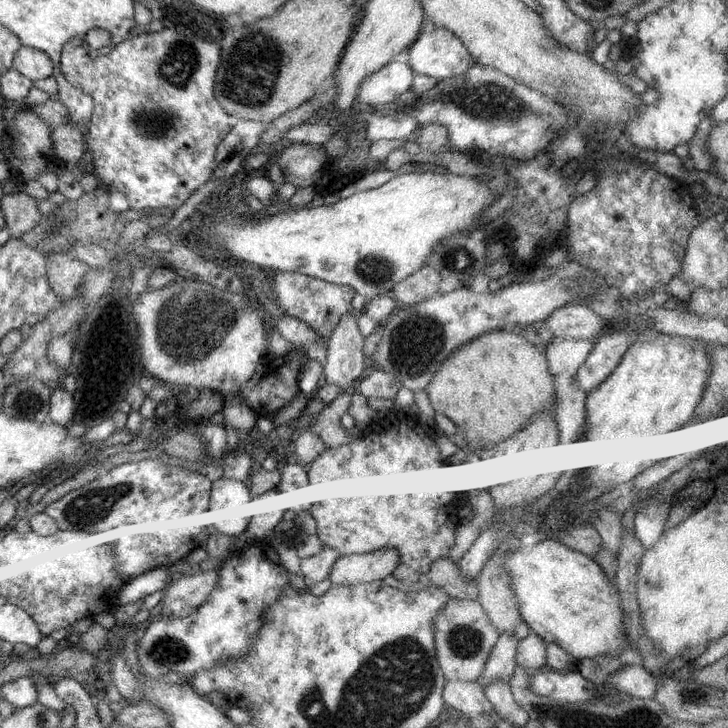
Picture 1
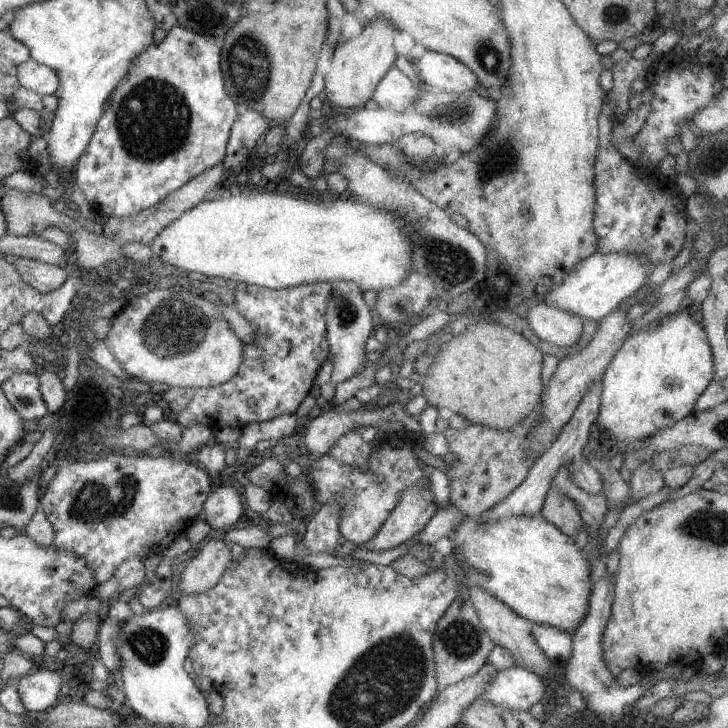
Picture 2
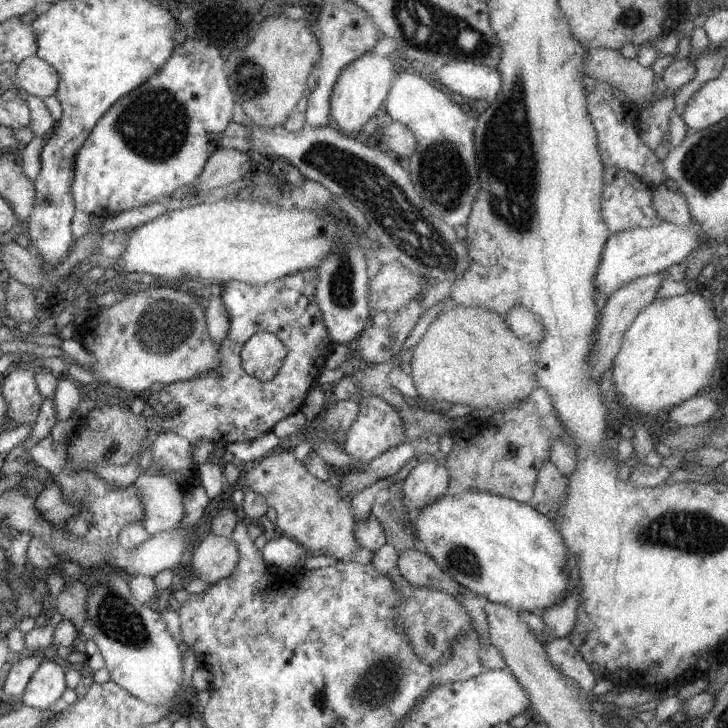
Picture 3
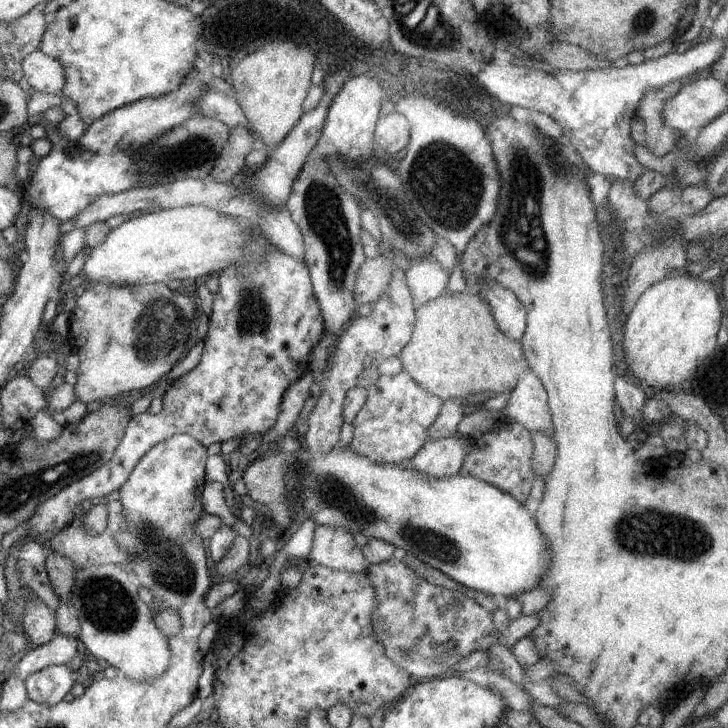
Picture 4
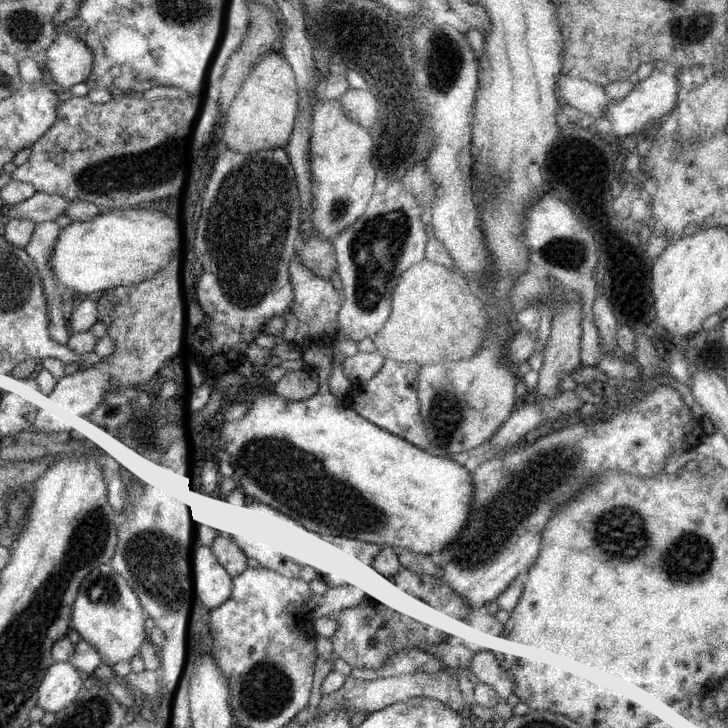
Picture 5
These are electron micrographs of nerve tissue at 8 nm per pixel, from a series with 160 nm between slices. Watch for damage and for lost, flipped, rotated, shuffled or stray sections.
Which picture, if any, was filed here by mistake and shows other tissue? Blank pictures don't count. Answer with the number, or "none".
none

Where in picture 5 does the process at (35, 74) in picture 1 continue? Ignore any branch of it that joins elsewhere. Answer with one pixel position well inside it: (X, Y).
(69, 63)

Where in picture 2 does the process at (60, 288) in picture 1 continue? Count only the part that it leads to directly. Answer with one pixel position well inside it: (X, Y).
(45, 278)

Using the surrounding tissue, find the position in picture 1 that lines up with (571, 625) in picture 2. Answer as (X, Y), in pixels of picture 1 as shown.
(568, 633)

